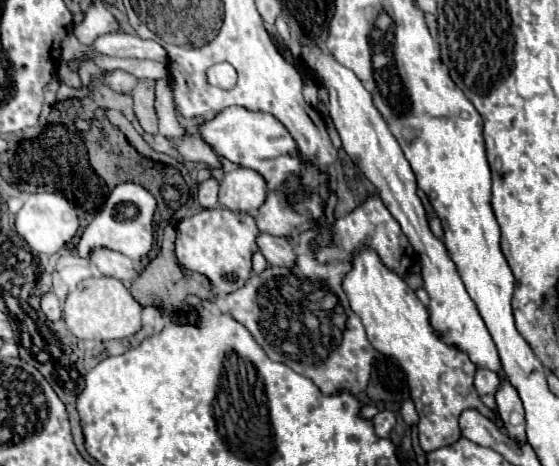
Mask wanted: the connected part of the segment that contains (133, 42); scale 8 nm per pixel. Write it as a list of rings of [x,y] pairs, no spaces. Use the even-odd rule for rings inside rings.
[[[104,34],[100,36],[94,44],[94,50],[108,54],[108,56],[118,56],[118,58],[148,58],[156,62],[166,62],[168,54],[166,50],[154,42],[154,40],[144,40],[138,34]]]

